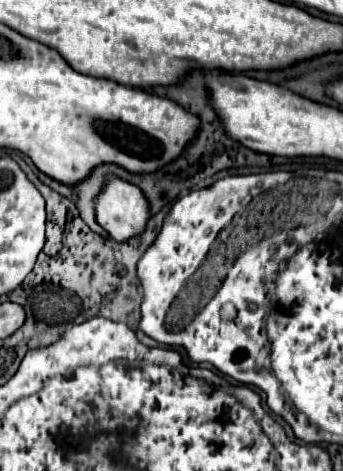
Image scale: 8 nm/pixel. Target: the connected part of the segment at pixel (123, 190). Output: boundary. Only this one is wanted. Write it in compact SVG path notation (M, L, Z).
M106 175L102 189L98 191L98 195L92 199L94 205L94 213L96 213L96 221L110 233L112 239L116 241L126 241L132 235L140 235L144 231L144 225L148 221L148 201L144 197L144 193L128 183L122 181L116 175Z

